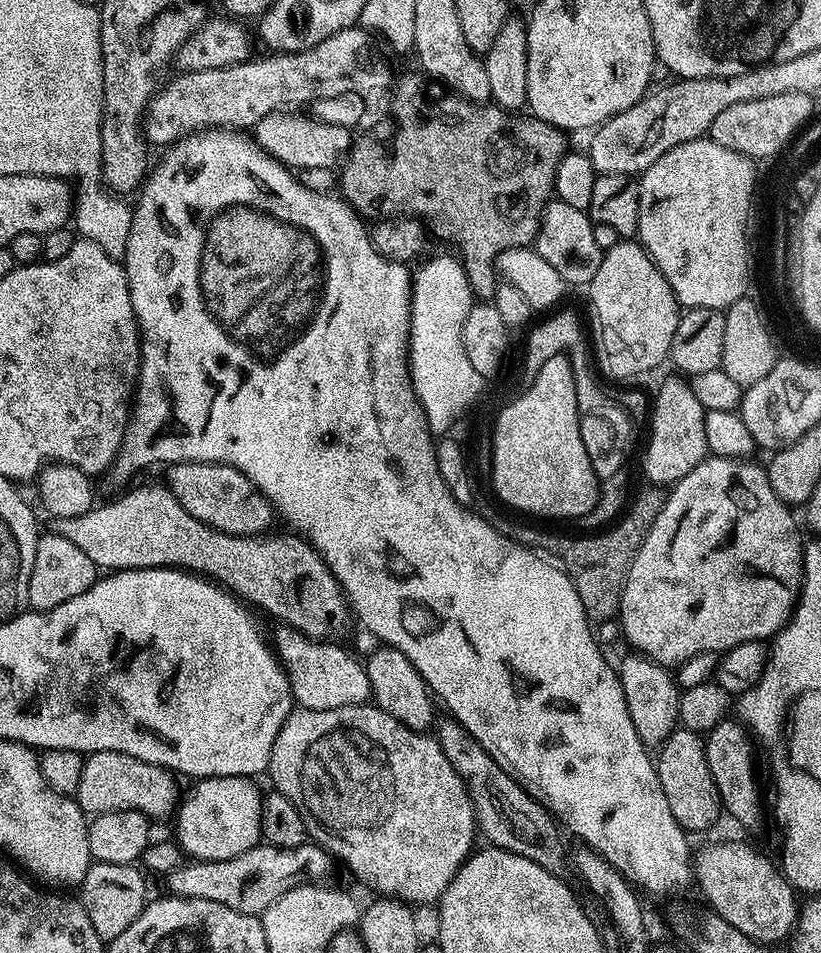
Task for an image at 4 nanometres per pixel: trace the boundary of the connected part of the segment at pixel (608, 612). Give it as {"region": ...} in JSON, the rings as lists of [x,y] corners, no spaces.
{"region":[[[650,486],[646,490],[636,501],[634,501],[635,499],[631,501],[630,507],[619,519],[607,525],[603,530],[593,531],[596,532],[593,536],[555,536],[552,532],[535,532],[530,525],[515,524],[512,520],[499,521],[498,527],[502,534],[506,534],[512,540],[517,540],[519,544],[527,544],[529,548],[539,550],[559,561],[564,571],[568,573],[568,577],[574,582],[574,590],[578,590],[578,598],[582,598],[584,613],[588,615],[589,621],[615,621],[620,611],[620,596],[624,593],[624,580],[628,577],[630,566],[650,530],[650,526],[654,526],[654,518],[658,518],[664,505],[665,493],[659,487]]]}

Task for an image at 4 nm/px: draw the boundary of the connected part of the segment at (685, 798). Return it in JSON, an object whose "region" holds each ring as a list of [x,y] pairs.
{"region":[[[678,726],[667,738],[659,741],[658,748],[660,753],[655,753],[654,763],[658,782],[662,782],[662,794],[666,794],[666,802],[670,802],[670,814],[674,814],[676,821],[689,834],[706,831],[719,816],[722,816],[722,805],[718,786],[706,762],[701,733]]]}

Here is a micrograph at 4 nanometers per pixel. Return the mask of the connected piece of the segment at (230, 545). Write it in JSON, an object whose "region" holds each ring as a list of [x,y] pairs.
{"region":[[[161,483],[160,485],[148,484],[142,488],[132,488],[125,496],[120,496],[117,500],[110,501],[109,504],[97,503],[86,514],[75,516],[72,519],[56,520],[54,528],[60,535],[70,538],[70,542],[74,542],[74,546],[78,546],[82,550],[82,554],[86,554],[86,558],[90,558],[90,562],[96,564],[97,569],[125,572],[128,568],[178,568],[187,570],[193,574],[203,574],[205,577],[219,582],[223,587],[227,588],[229,592],[239,597],[241,601],[247,602],[252,606],[257,604],[262,611],[269,612],[274,619],[280,620],[276,622],[293,628],[294,631],[300,632],[303,636],[308,636],[311,640],[319,642],[331,641],[343,630],[344,623],[347,622],[348,616],[350,620],[350,605],[348,601],[344,599],[344,591],[340,589],[339,582],[334,578],[334,574],[328,569],[326,562],[320,557],[319,552],[317,552],[307,540],[296,534],[291,534],[292,536],[276,536],[273,540],[264,540],[268,538],[261,538],[260,536],[235,536],[234,534],[219,532],[216,528],[212,528],[208,524],[198,522],[198,518],[191,516],[178,502],[178,498],[174,498],[171,490]]]}

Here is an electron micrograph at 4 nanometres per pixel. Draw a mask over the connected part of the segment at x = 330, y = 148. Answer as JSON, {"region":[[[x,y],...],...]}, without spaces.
{"region":[[[291,111],[272,112],[254,129],[254,140],[268,156],[289,170],[324,167],[335,169],[345,159],[354,143],[353,133],[348,133],[340,124],[327,124],[324,120],[307,120],[304,114]]]}

